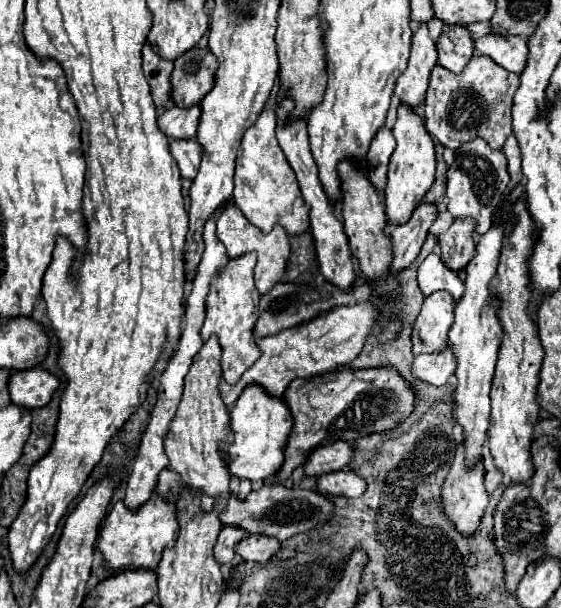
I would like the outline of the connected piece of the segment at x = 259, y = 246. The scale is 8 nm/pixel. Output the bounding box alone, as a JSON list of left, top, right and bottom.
[217,203,289,293]

